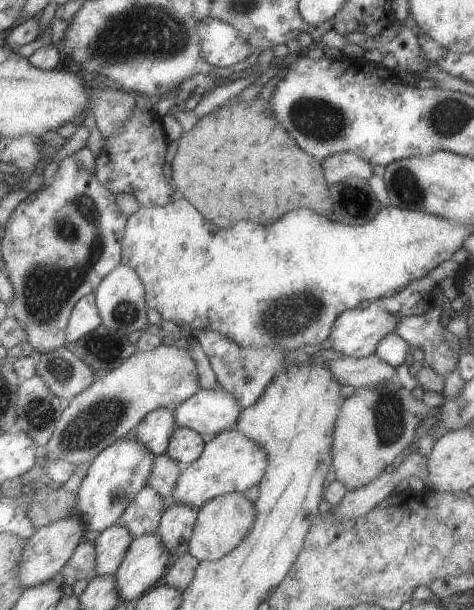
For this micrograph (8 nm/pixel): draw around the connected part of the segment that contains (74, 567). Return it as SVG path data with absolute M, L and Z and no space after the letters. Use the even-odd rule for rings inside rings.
M88 540L78 547L76 555L74 555L72 561L66 567L66 571L64 571L64 577L66 577L68 588L71 588L82 579L90 582L99 575L98 545L96 545L96 542Z

